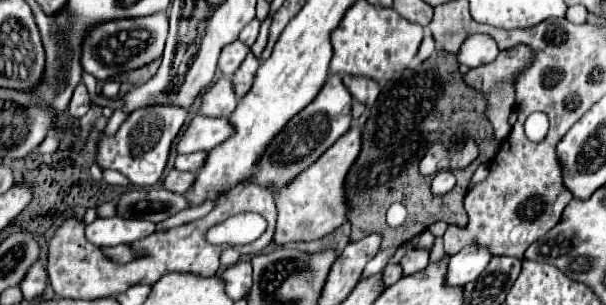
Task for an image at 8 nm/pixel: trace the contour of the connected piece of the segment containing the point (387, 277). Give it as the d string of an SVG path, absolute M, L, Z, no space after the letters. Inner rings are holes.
M388 265L388 267L384 269L384 273L382 273L384 287L394 285L394 283L396 283L400 277L402 277L402 269L400 269L400 265Z

